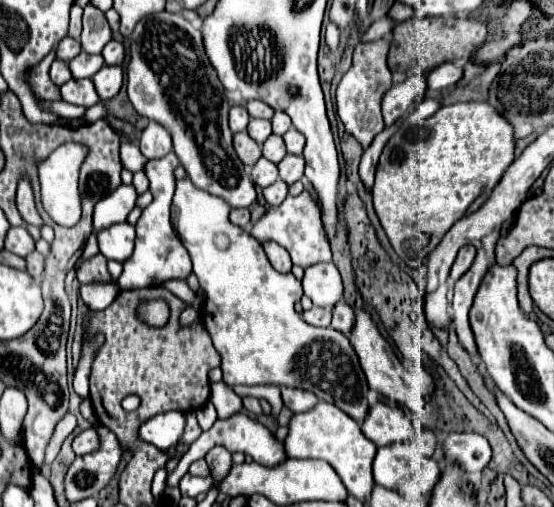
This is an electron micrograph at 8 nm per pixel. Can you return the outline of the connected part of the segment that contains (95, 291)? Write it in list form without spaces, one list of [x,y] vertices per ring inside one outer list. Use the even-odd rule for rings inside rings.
[[[87,284],[87,286],[81,286],[79,290],[81,300],[93,312],[105,310],[109,302],[113,302],[115,292],[117,292],[117,284]]]

